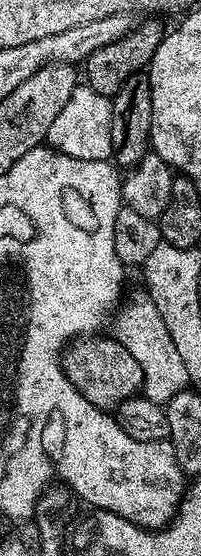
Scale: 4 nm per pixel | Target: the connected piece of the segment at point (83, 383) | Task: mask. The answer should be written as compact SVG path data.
M84 333L65 345L60 358L60 367L74 388L98 408L105 410L117 407L121 402L138 392L139 365L134 356L114 336Z

